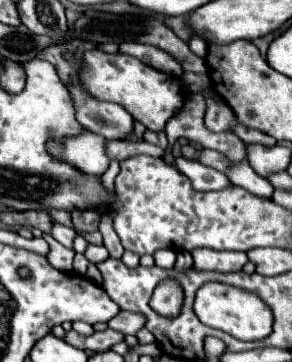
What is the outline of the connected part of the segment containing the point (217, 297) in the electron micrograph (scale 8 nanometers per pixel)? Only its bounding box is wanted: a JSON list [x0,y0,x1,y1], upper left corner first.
[194,283,272,341]

